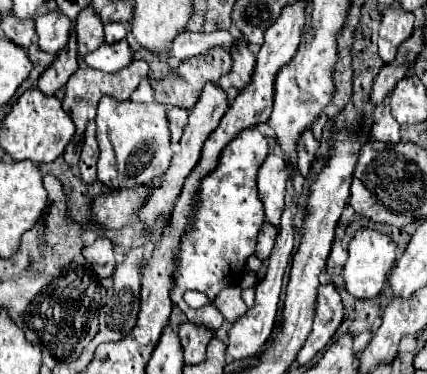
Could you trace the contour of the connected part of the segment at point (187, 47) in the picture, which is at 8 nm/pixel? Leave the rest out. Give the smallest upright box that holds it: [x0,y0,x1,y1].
[167,31,235,61]

